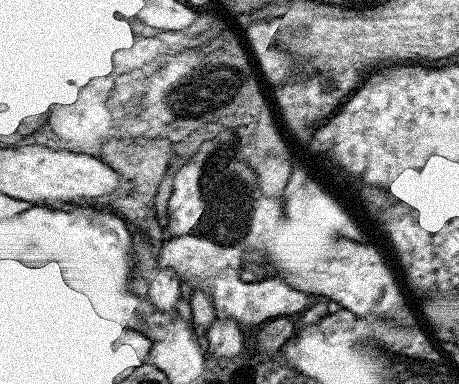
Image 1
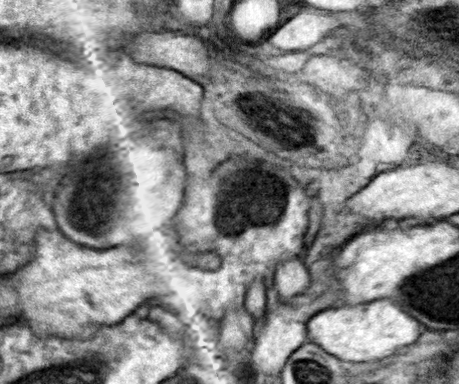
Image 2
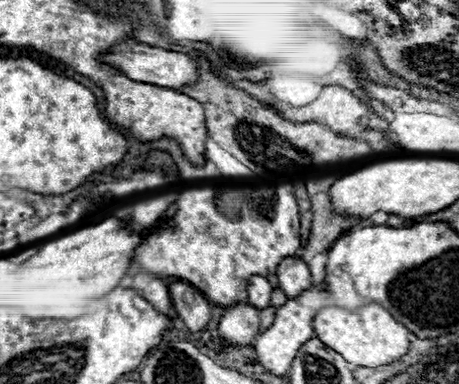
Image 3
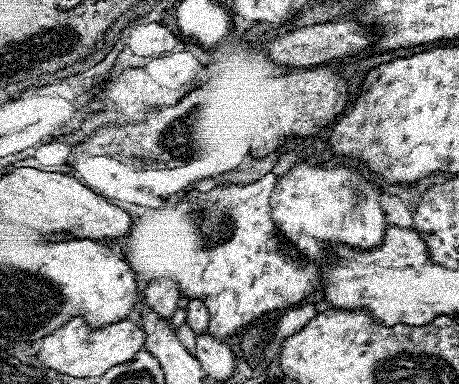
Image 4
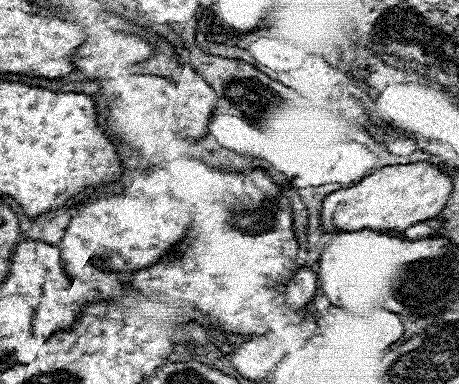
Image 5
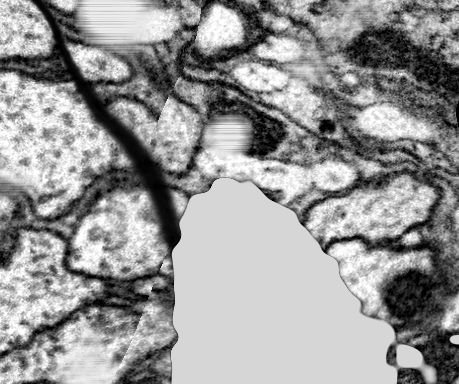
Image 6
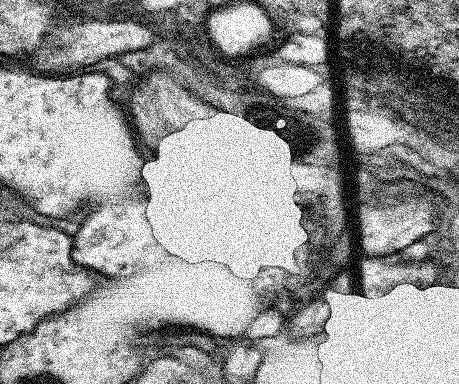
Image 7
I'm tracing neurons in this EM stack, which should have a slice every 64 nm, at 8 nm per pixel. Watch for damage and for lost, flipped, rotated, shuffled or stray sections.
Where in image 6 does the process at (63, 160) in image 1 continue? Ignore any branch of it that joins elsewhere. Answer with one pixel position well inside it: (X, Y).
(382, 213)

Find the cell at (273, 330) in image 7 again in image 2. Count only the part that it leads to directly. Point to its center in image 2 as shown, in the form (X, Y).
(255, 304)

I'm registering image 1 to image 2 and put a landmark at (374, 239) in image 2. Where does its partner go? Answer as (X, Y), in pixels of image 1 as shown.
(104, 224)

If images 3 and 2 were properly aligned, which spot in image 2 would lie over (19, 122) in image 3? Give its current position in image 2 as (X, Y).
(24, 106)

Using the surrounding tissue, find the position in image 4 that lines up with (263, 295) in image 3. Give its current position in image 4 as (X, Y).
(193, 313)

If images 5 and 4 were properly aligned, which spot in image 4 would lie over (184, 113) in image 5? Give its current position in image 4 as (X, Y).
(267, 140)

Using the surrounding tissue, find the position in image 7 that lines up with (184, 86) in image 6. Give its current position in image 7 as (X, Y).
(215, 88)

